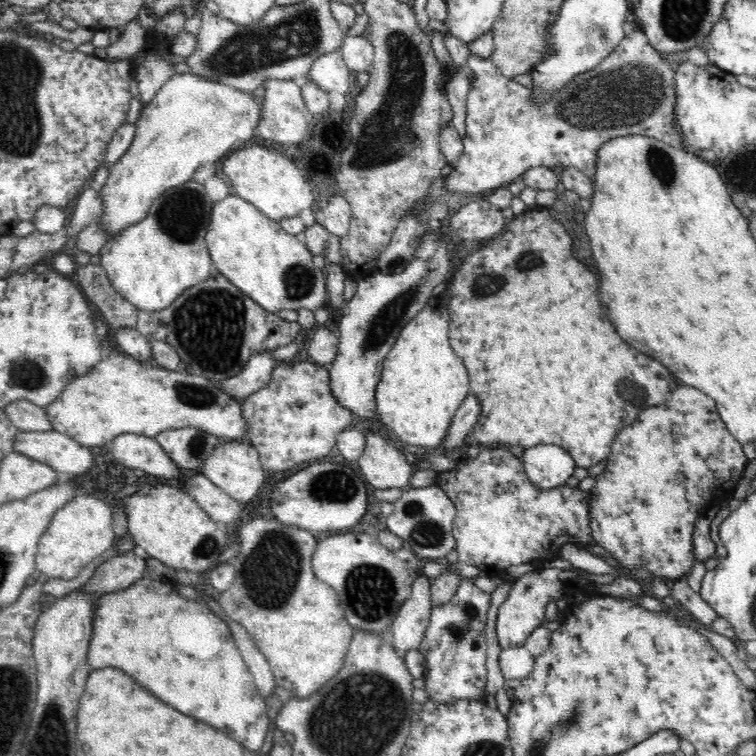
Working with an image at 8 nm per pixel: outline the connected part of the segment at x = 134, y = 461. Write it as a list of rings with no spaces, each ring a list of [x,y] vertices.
[[[124,433],[112,439],[110,452],[116,464],[132,468],[140,474],[152,474],[159,480],[181,476],[181,469],[156,442],[155,437]]]

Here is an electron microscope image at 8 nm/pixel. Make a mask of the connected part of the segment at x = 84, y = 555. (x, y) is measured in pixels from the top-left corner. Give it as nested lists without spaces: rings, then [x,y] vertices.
[[[76,494],[62,509],[56,511],[46,532],[38,540],[36,569],[43,577],[72,580],[84,566],[100,558],[114,542],[112,508],[94,496]]]

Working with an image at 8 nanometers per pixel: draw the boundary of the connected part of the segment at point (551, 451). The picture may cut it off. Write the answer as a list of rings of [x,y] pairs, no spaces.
[[[538,444],[523,452],[523,467],[537,490],[566,484],[576,470],[575,460],[561,446]]]

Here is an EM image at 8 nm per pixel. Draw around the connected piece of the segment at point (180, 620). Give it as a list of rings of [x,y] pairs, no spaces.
[[[146,572],[126,590],[101,594],[94,602],[87,659],[92,669],[120,668],[166,705],[224,732],[250,752],[258,752],[264,746],[271,723],[265,698],[258,693],[254,676],[234,644],[232,631],[206,604],[182,597],[171,583]]]

